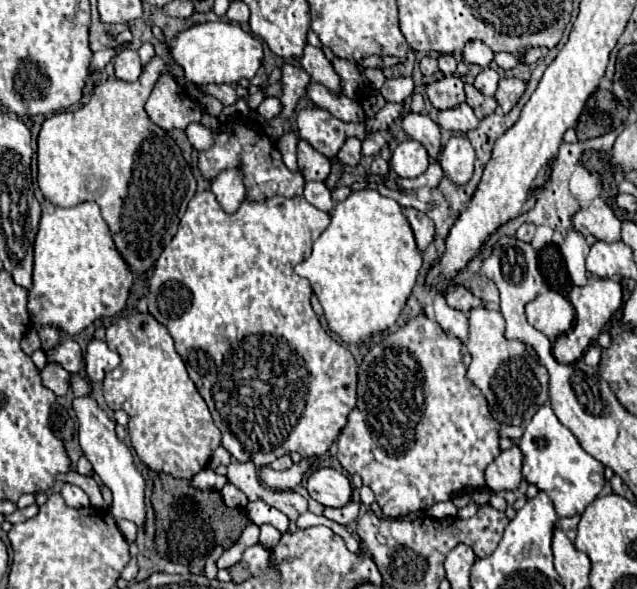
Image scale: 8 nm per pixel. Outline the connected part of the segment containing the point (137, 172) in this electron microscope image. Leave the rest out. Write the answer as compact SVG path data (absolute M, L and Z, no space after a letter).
M156 56L148 62L136 82L128 84L118 78L108 78L94 88L88 104L74 112L58 112L46 118L38 134L38 186L44 198L62 208L70 208L86 200L96 202L102 210L120 256L134 274L144 274L156 264L160 252L176 234L186 204L196 194L196 178L182 158L180 148L166 130L148 120L148 114L144 110L144 104L162 72L172 74L182 86L188 84L176 64L170 64L170 68L166 68L166 64Z

